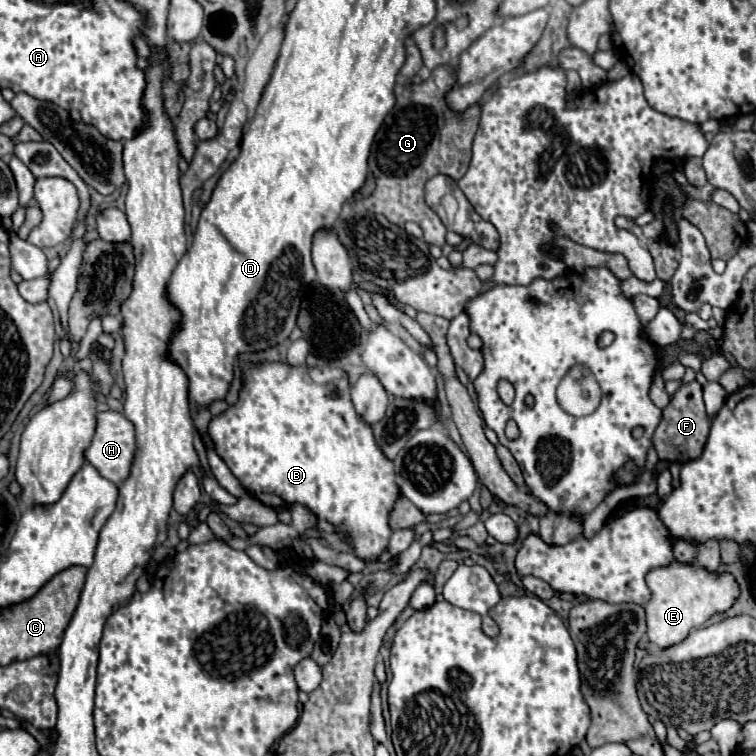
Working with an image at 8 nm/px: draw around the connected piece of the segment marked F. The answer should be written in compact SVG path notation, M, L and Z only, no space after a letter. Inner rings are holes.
M699 381L683 383L673 395L669 405L663 409L661 423L657 425L653 433L653 447L657 451L657 457L661 461L677 461L677 463L687 463L689 459L699 459L701 451L705 449L705 439L709 437L709 419L705 413L705 403L703 403L703 387Z

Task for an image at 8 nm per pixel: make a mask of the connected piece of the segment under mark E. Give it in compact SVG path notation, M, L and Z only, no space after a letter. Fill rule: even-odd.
M673 559L673 563L649 571L645 581L651 589L651 599L643 605L647 615L647 637L661 649L683 641L693 627L703 625L715 613L729 611L739 599L739 583L733 573L709 571L699 563L681 563Z

